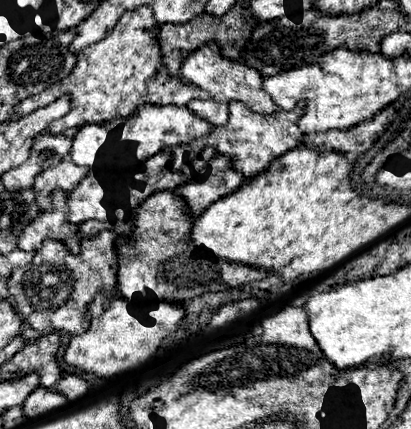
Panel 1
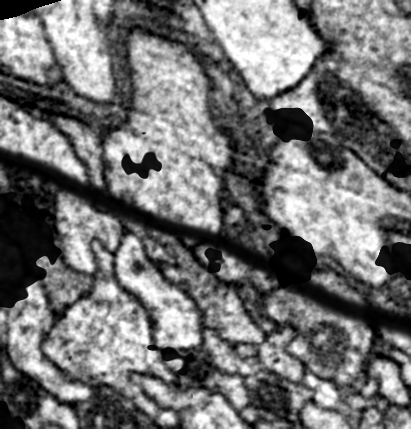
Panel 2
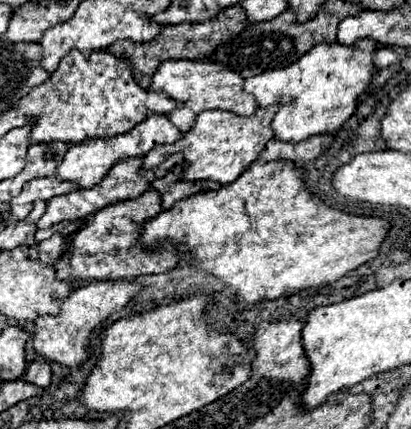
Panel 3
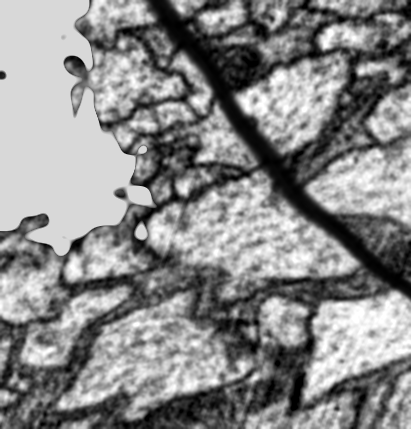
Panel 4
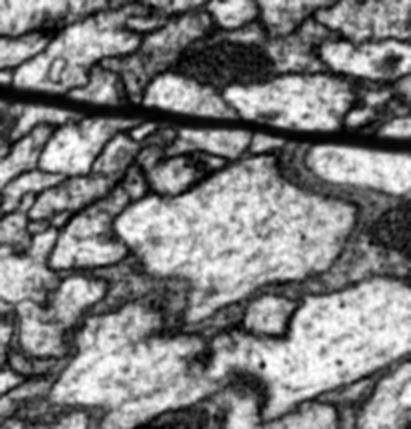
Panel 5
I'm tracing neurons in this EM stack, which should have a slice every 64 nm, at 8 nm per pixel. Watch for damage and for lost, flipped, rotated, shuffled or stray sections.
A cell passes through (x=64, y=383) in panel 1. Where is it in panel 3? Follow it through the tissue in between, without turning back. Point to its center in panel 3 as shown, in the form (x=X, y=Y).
(x=39, y=374)

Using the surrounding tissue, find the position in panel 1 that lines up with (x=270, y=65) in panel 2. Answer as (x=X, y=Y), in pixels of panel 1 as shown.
(x=333, y=320)

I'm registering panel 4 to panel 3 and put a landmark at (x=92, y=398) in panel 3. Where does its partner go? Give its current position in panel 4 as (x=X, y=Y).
(x=91, y=388)

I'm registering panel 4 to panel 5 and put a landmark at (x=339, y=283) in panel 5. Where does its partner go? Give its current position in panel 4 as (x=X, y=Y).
(x=358, y=290)

